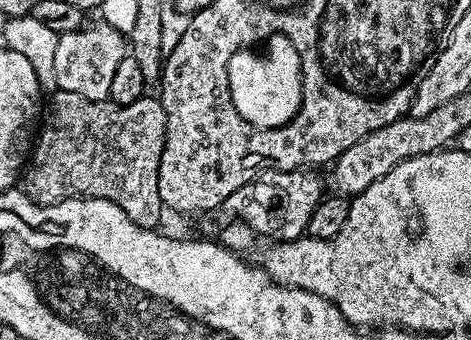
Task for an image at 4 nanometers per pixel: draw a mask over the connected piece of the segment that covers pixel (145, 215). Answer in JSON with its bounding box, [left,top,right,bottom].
[23,89,167,228]

